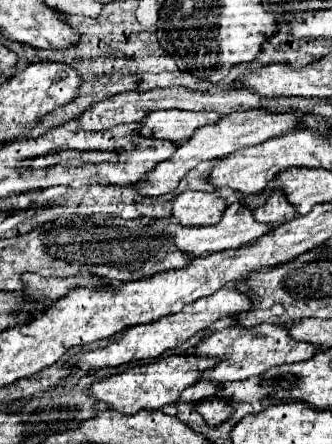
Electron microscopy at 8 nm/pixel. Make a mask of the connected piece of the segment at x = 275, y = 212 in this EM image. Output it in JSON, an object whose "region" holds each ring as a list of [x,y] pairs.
{"region":[[[273,190],[269,200],[253,212],[257,222],[271,224],[271,226],[279,226],[279,224],[289,222],[293,218],[293,214],[295,214],[295,210],[291,206],[287,206],[287,200],[279,190]]]}

